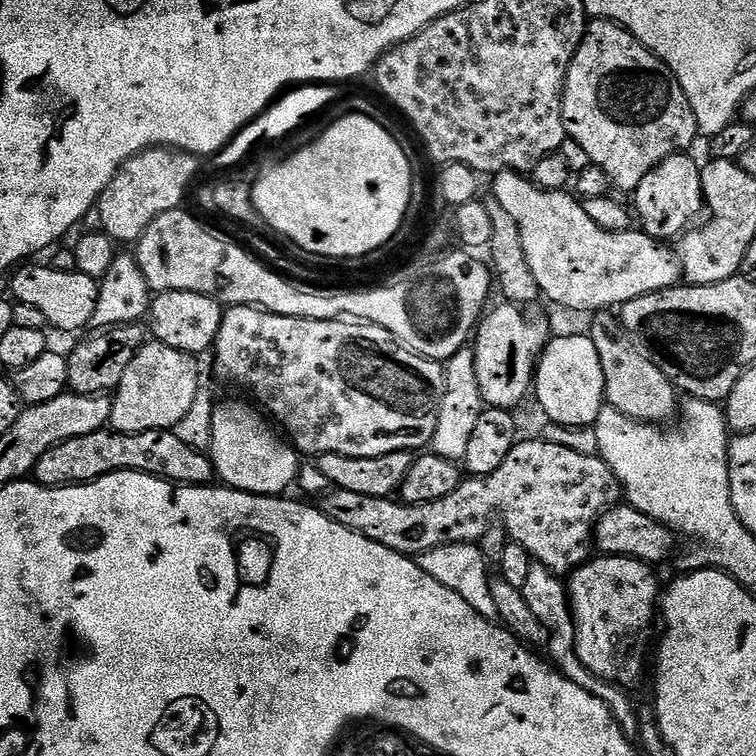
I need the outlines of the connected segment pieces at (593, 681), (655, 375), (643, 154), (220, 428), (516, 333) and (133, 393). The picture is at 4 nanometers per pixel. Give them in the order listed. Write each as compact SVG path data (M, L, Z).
M533 563L530 575L526 578L526 586L522 591L526 598L526 606L530 606L530 610L534 610L536 617L544 623L546 649L548 648L549 652L547 655L550 657L551 663L566 678L570 678L570 682L585 688L588 692L593 692L611 710L612 717L615 718L620 729L624 731L625 736L635 737L637 735L638 712L635 707L632 709L632 704L628 701L629 693L619 687L605 684L603 680L599 680L597 676L590 674L590 670L586 670L586 666L582 666L582 662L578 658L576 653L576 629L570 615L570 601L565 581L561 577L555 576L541 564Z
M601 310L591 320L590 335L594 346L598 346L598 362L602 362L604 375L604 394L610 407L631 420L639 420L641 424L660 426L668 422L663 420L668 420L671 416L673 419L678 412L676 385L628 339L619 319L611 311Z
M592 20L588 25L588 29L584 32L584 41L581 42L580 49L576 51L576 57L570 62L570 70L566 74L562 118L564 119L564 130L567 139L576 140L578 146L582 146L582 150L586 150L590 162L601 168L606 174L606 178L610 178L613 189L619 190L621 188L622 191L628 192L628 194L635 193L638 182L642 182L642 178L646 178L646 174L650 174L650 170L654 170L654 166L658 166L663 160L671 156L687 153L689 151L688 147L695 140L698 140L694 110L690 110L690 102L686 98L682 86L678 86L674 74L649 48L642 46L642 42L638 42L625 28L621 28L619 24L609 20Z
M240 400L217 403L210 449L215 475L219 479L221 476L227 487L236 488L239 492L253 492L255 496L280 496L296 484L301 457L291 443L251 403L248 404Z
M500 302L494 308L481 319L474 333L474 345L471 347L474 374L478 374L478 390L482 390L487 407L516 410L533 391L536 365L550 339L549 329L547 323L527 320L521 305Z
M145 342L134 354L134 362L126 366L126 374L122 374L122 382L112 396L111 431L127 434L175 429L202 390L200 368L196 364L197 357L188 352L159 342Z

